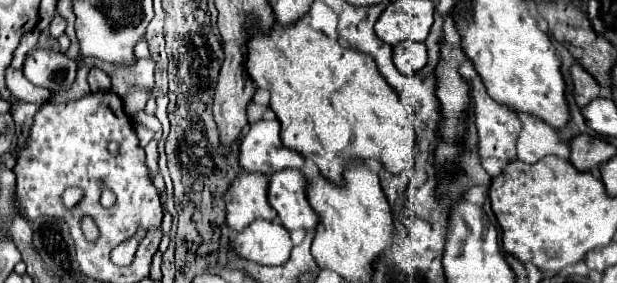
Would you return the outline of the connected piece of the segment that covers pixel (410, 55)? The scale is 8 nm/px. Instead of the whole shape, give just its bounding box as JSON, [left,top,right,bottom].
[392,41,428,75]

